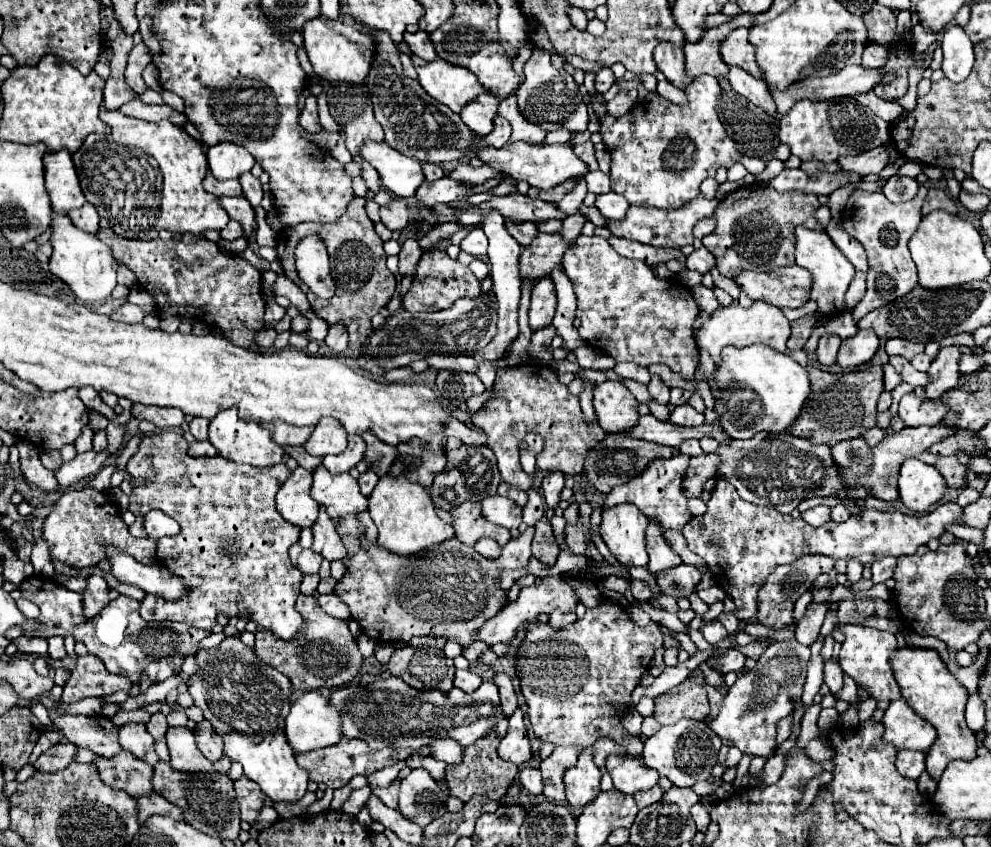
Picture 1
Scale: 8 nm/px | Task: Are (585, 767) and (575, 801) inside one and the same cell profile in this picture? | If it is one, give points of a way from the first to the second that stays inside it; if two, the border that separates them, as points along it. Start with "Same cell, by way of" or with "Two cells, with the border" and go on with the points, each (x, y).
Same cell, by way of (580, 784)

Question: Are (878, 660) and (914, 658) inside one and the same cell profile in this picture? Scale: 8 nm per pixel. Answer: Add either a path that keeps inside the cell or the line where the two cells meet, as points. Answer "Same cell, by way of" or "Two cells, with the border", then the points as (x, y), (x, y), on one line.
Two cells, with the border (899, 649), (889, 660), (894, 677), (900, 686), (902, 698)

